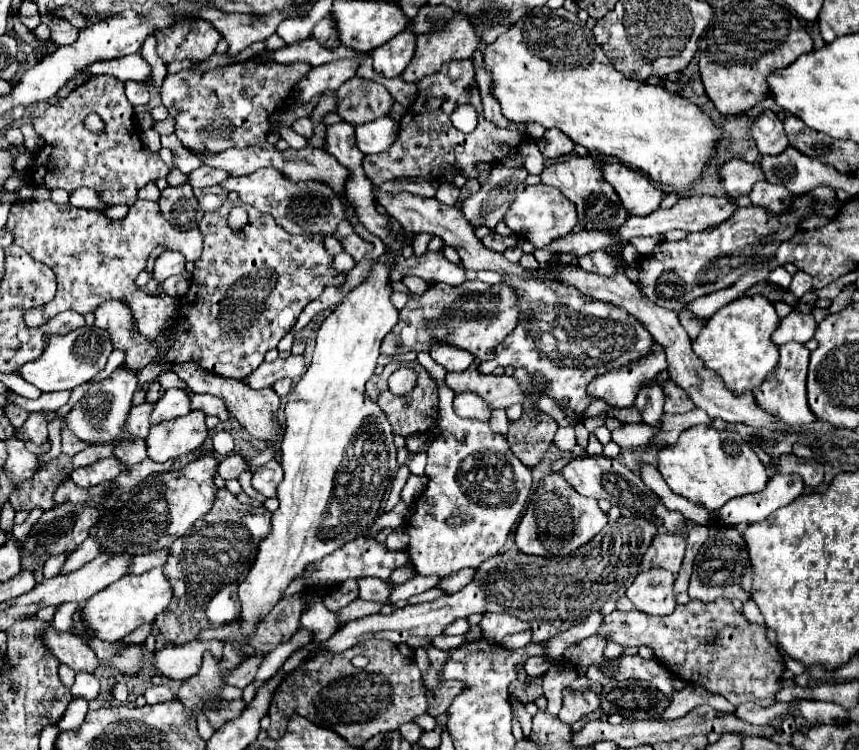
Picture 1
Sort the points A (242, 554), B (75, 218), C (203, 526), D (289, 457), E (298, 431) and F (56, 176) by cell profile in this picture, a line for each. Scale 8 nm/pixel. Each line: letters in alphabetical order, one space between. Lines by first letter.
A C
B
D E
F

